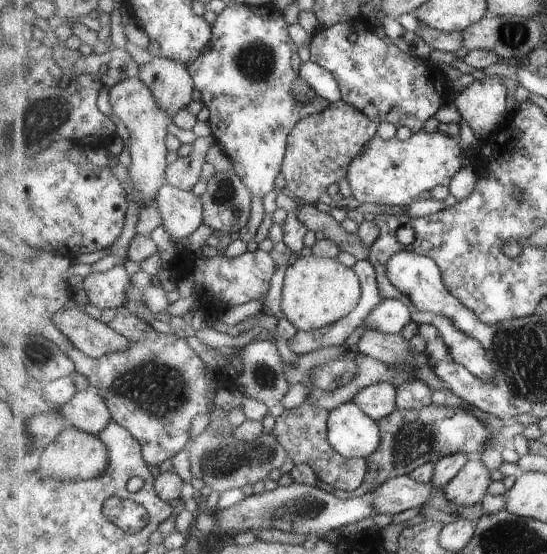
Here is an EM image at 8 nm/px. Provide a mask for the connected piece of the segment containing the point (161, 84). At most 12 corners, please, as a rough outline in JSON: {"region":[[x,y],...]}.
{"region":[[129,45],[139,77],[174,119],[193,101],[189,67]]}

